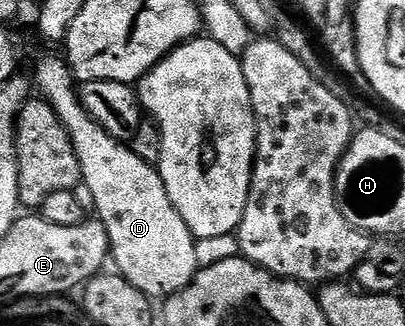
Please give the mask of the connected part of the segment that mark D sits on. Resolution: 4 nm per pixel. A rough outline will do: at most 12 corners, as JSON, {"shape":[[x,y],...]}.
{"shape":[[66,58],[35,67],[81,161],[118,274],[152,301],[200,270],[152,164],[83,108]]}

